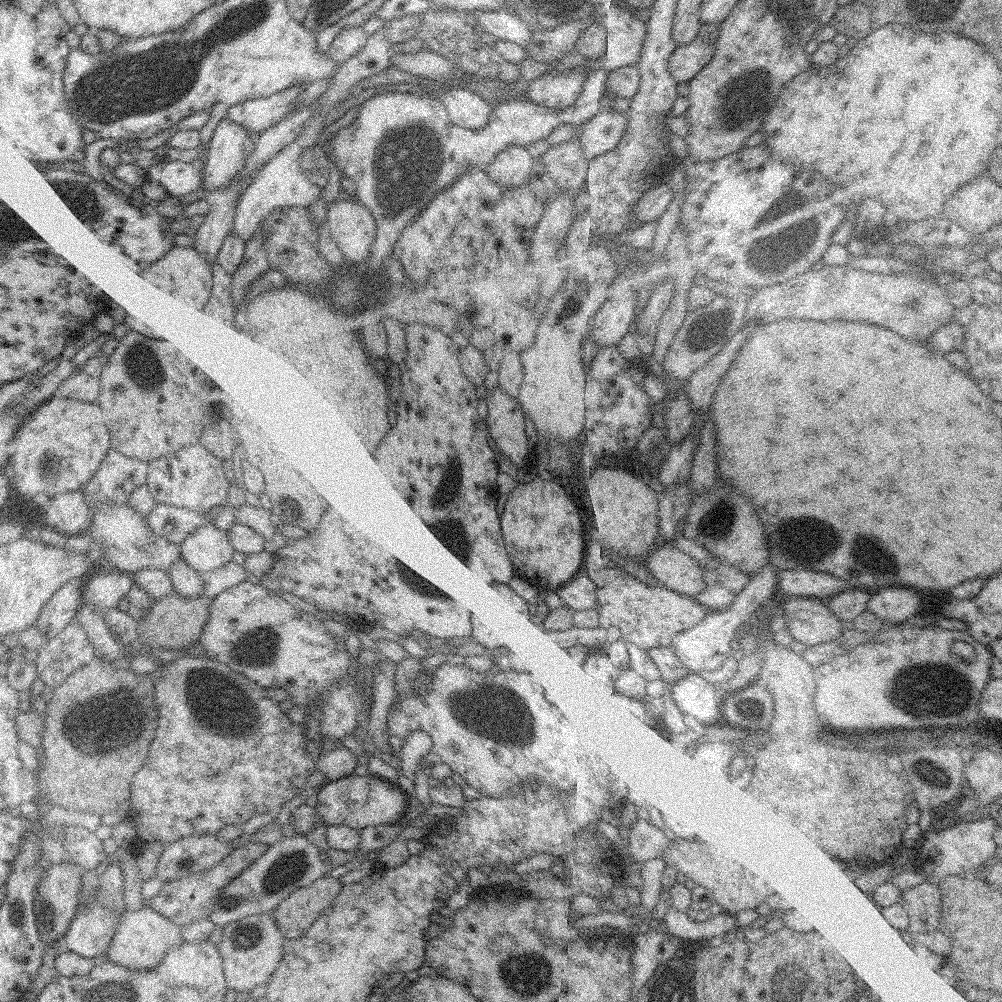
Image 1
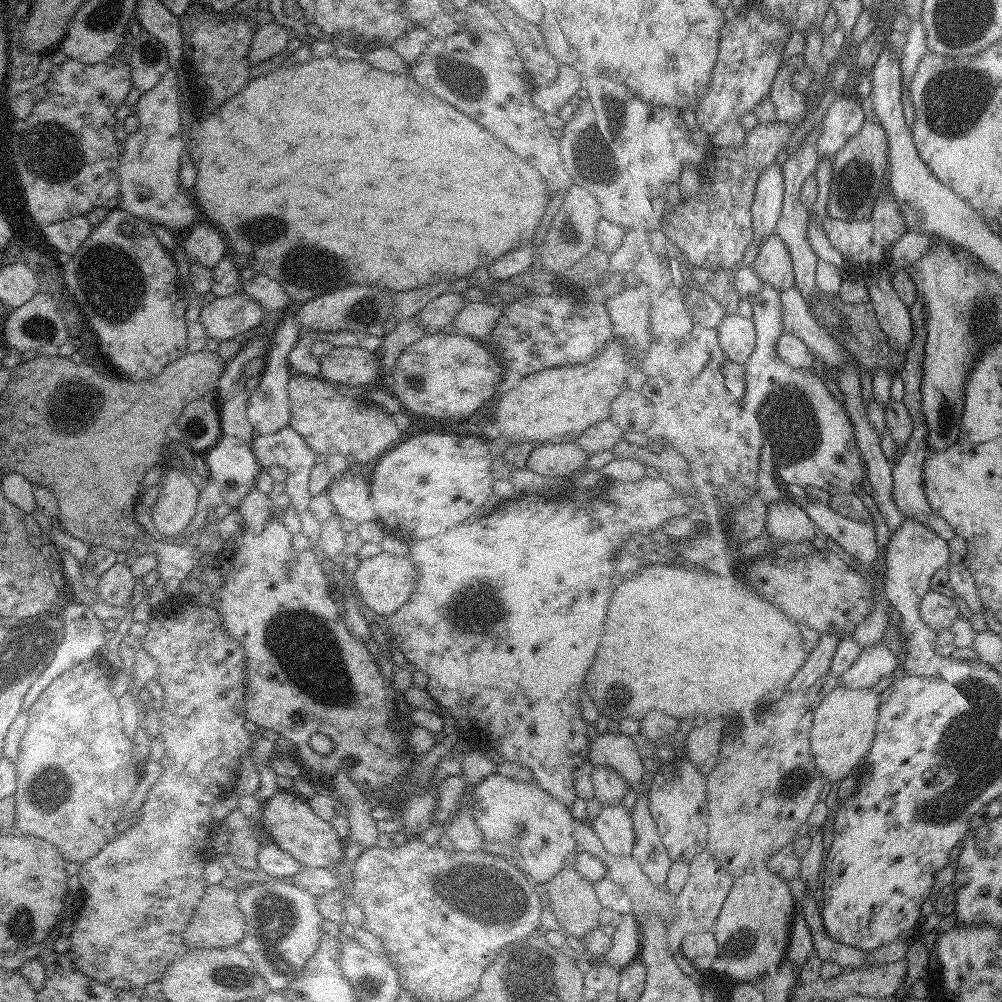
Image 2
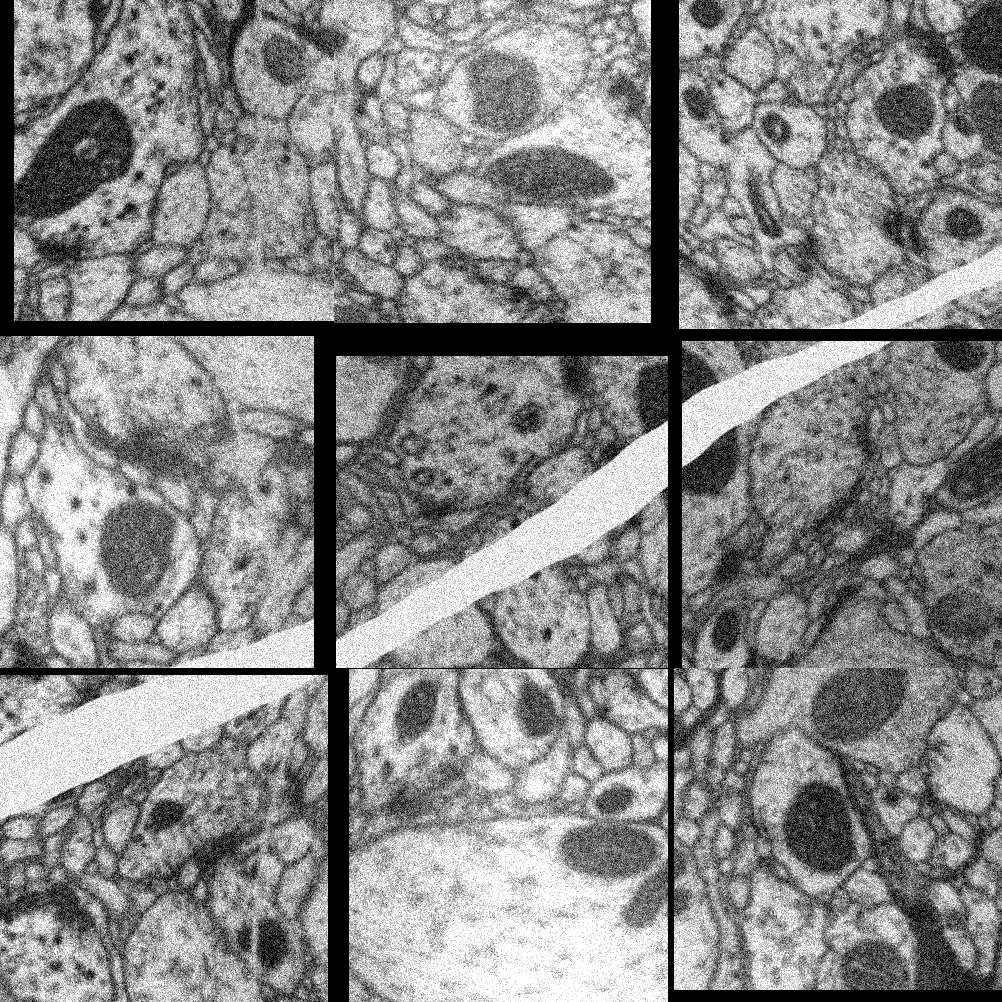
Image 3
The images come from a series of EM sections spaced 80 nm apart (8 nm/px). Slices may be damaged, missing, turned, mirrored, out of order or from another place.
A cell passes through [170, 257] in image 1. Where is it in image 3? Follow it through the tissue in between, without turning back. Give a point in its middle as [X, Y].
[182, 202]

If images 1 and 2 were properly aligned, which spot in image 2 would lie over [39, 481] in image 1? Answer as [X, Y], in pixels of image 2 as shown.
[735, 958]

